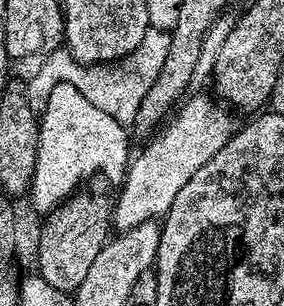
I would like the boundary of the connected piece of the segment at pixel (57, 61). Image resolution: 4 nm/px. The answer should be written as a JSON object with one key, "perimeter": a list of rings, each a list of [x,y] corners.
{"perimeter":[[[149,27],[143,34],[138,48],[132,50],[124,59],[116,60],[112,64],[85,65],[77,62],[66,47],[49,50],[45,54],[46,59],[25,84],[30,109],[33,109],[37,115],[43,114],[46,105],[49,104],[54,85],[68,83],[74,85],[92,105],[97,106],[102,112],[125,125],[133,124],[142,99],[157,79],[158,73],[162,71],[167,50],[170,49],[169,37],[169,32],[159,30],[157,27]]]}

